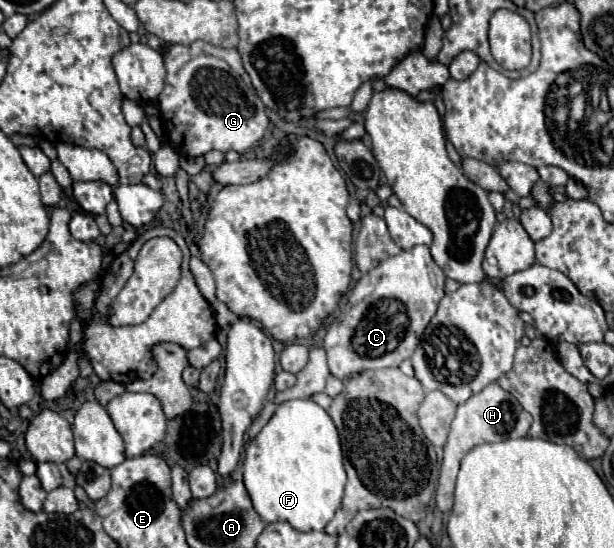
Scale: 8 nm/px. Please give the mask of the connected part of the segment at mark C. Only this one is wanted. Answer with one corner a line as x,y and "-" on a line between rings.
416,245
408,251
402,251
400,255
388,257
384,263
380,263
376,269
362,275
354,289
350,291
350,301
342,313
340,319
336,319
324,337
324,349
328,355
328,367
330,373
346,379
354,373
366,371
366,369
384,369
384,367
398,367
404,359
408,359
424,329
428,327
432,315
436,313
436,307
440,299
444,297
444,271
436,265
436,261
430,255
430,249
426,245

